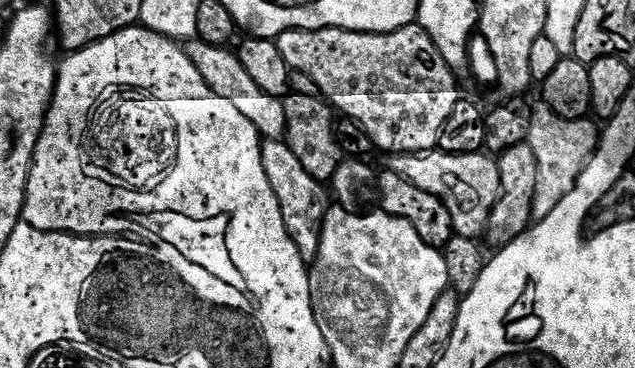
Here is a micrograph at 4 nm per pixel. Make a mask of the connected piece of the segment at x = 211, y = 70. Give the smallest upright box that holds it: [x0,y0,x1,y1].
[185,39,286,141]

